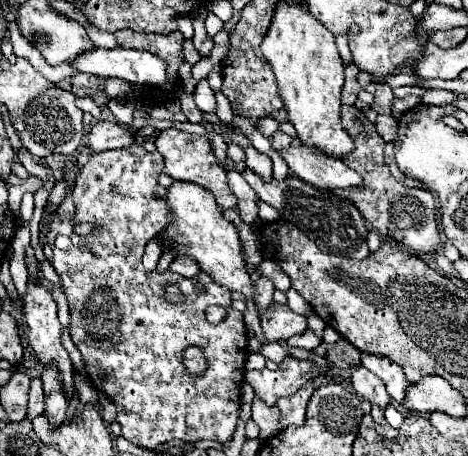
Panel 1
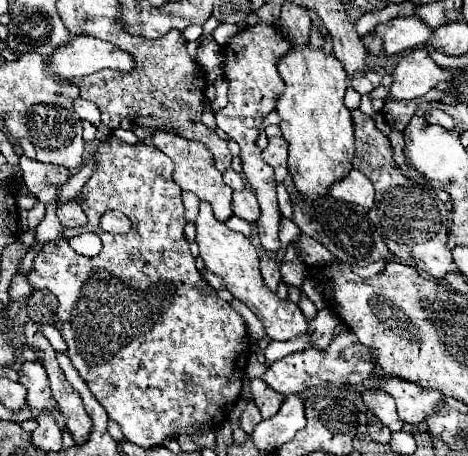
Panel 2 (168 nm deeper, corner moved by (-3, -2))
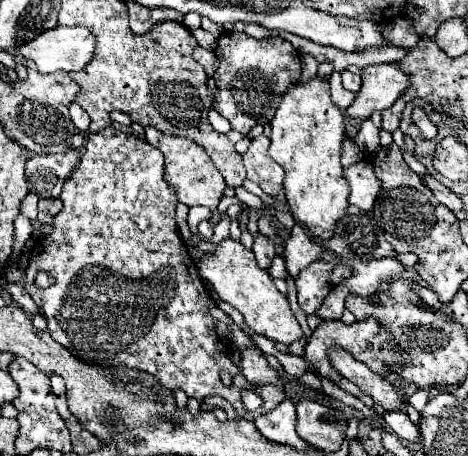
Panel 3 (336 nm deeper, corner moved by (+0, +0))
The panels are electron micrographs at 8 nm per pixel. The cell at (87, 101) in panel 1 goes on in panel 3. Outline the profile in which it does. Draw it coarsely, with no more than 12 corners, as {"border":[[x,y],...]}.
{"border":[[71,103],[71,121],[81,133],[89,131],[91,123],[81,105]]}

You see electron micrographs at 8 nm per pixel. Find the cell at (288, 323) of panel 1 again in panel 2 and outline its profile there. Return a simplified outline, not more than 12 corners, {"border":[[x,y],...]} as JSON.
{"border":[[200,203],[198,247],[206,269],[288,341],[308,329],[290,299],[270,291],[248,237]]}

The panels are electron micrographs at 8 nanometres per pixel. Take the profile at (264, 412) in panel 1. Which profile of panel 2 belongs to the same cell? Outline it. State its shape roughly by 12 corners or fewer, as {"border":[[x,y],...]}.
{"border":[[254,377],[252,395],[262,417],[278,413],[284,395],[266,387],[262,377]]}

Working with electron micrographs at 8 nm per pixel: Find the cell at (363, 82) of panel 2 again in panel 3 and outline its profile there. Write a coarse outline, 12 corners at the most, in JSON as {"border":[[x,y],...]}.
{"border":[[343,71],[343,87],[357,93],[361,89],[361,77]]}

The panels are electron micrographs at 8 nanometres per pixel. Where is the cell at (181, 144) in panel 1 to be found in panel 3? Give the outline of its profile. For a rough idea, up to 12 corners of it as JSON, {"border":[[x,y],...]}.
{"border":[[145,127],[165,155],[165,177],[187,207],[205,205],[213,237],[227,183],[207,153],[187,137]]}

